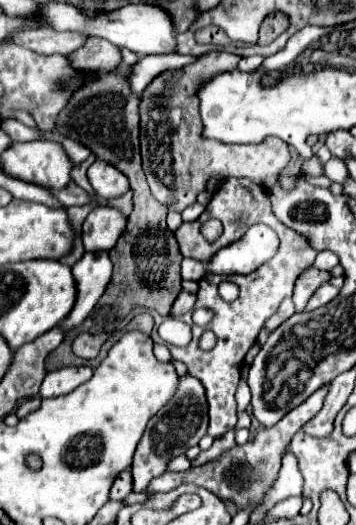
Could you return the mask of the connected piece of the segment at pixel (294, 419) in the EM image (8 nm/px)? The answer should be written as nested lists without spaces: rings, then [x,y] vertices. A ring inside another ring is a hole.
[[[322,385],[320,389],[316,389],[316,393],[312,393],[302,405],[298,405],[290,413],[286,413],[274,427],[260,429],[254,439],[250,439],[246,445],[240,447],[240,451],[234,447],[234,457],[232,457],[232,449],[230,449],[230,451],[222,453],[216,461],[210,461],[202,467],[190,467],[184,473],[168,473],[166,471],[160,477],[150,481],[146,493],[166,493],[166,491],[176,489],[178,485],[194,483],[194,485],[200,485],[200,487],[212,491],[218,497],[234,501],[238,505],[238,509],[244,509],[250,503],[254,503],[254,507],[258,507],[262,503],[264,493],[272,487],[272,483],[278,475],[278,469],[282,465],[282,455],[286,453],[286,447],[290,445],[294,433],[300,431],[302,425],[306,425],[322,409],[326,393],[328,393],[328,385]]]

